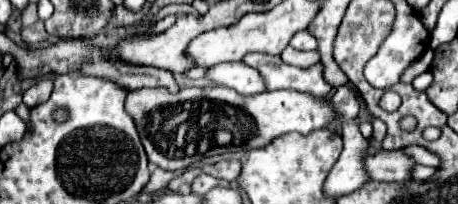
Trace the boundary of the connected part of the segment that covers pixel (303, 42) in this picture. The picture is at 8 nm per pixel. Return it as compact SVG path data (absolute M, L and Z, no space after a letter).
M307 30L295 34L295 36L291 38L291 46L293 46L295 50L317 50L317 42L315 42L315 38L313 38Z

